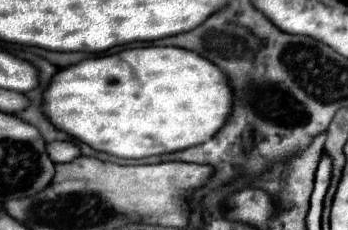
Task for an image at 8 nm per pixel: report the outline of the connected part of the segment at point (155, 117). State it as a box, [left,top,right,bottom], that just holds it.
[44,47,230,159]

